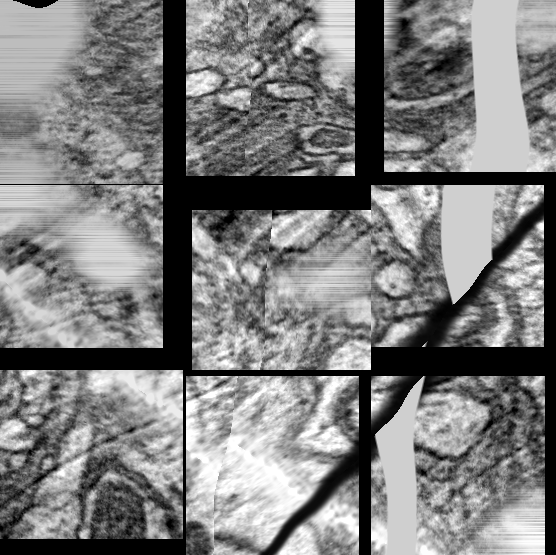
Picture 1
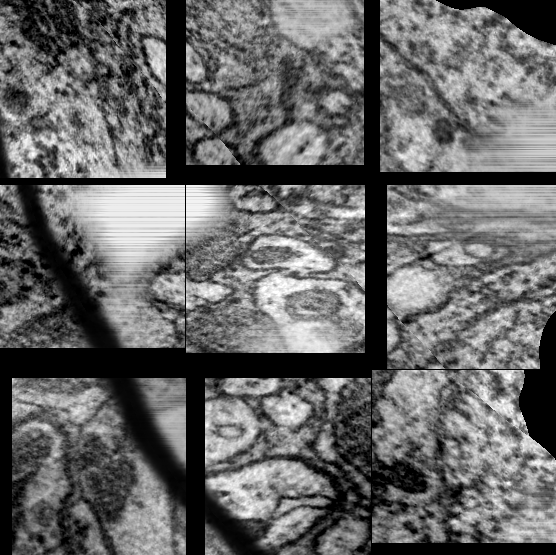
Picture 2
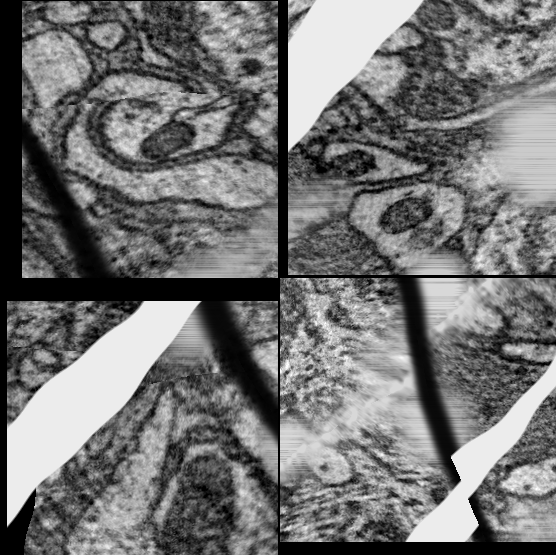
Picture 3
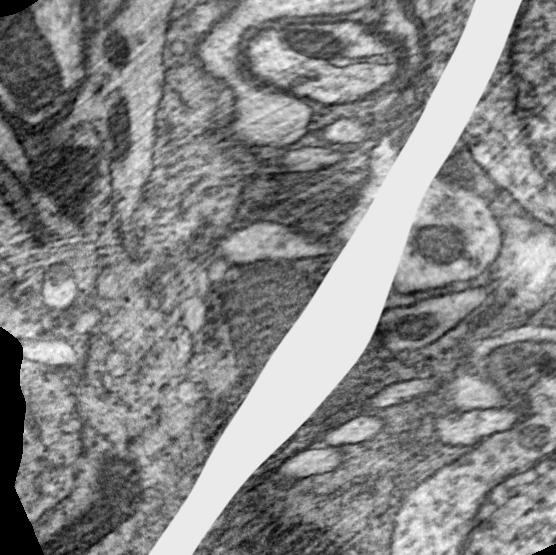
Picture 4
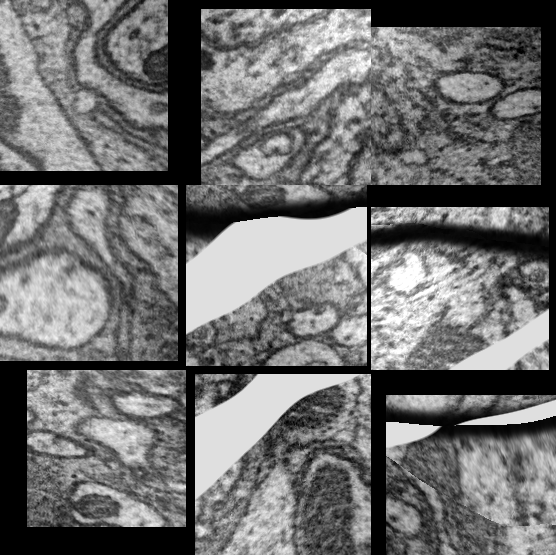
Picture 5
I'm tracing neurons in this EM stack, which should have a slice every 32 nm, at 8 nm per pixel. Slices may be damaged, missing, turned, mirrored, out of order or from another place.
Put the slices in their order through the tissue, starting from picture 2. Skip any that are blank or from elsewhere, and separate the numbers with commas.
2, 5, 3, 4, 1

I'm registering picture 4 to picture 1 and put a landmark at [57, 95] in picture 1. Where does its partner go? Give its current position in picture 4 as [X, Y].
[172, 489]

